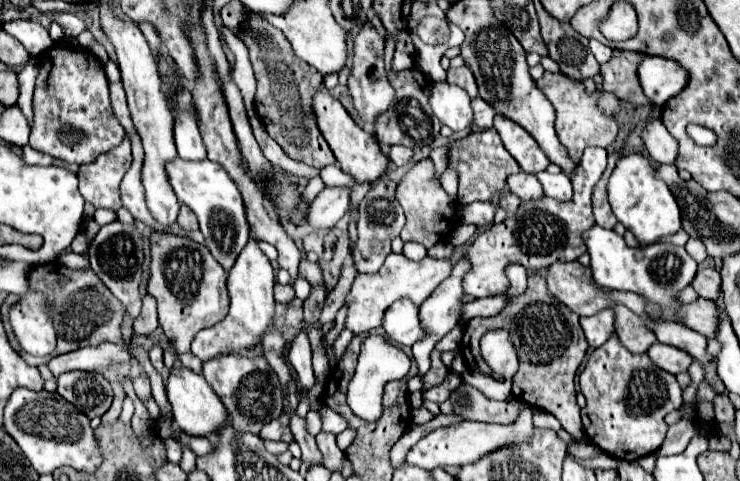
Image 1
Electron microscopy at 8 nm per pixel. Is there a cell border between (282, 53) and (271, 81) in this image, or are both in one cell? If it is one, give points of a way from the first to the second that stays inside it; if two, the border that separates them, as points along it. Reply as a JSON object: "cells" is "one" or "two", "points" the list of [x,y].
{"cells":"one","points":[[272,66]]}

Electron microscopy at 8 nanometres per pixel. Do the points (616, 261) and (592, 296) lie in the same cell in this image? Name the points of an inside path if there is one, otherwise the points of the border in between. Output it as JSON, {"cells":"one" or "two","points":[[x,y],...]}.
{"cells":"two","points":[[590,267],[594,285],[597,285],[600,289],[604,291],[632,292],[642,296],[645,299],[645,317]]}

